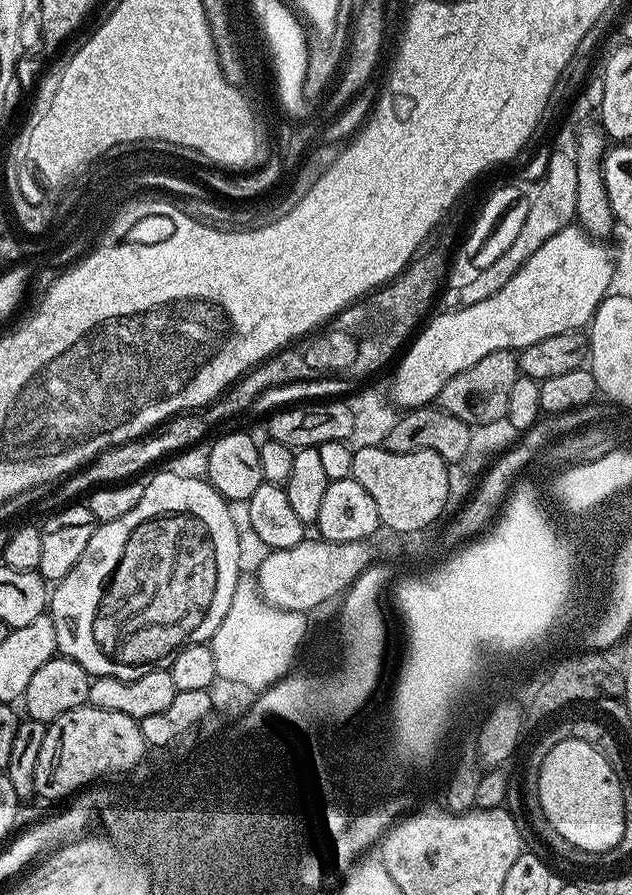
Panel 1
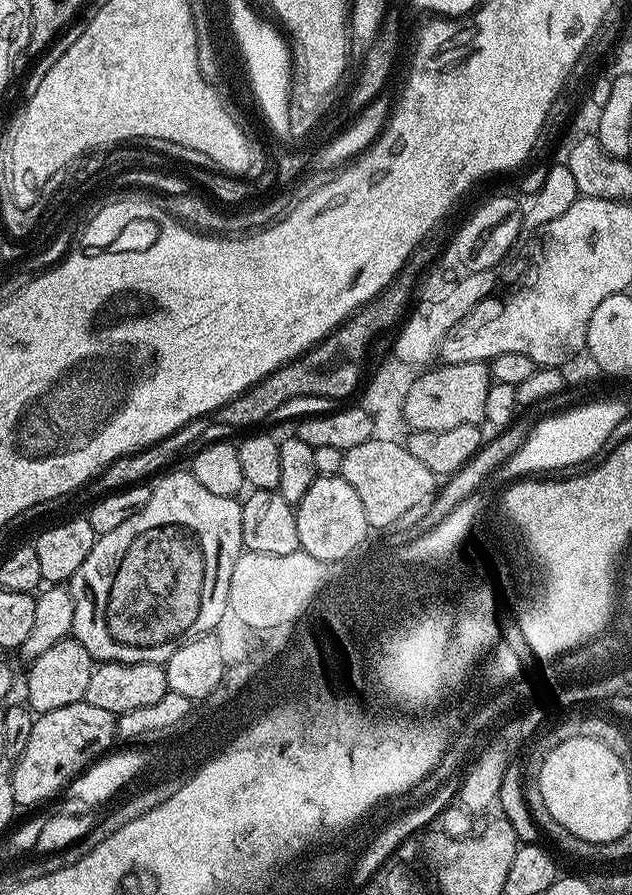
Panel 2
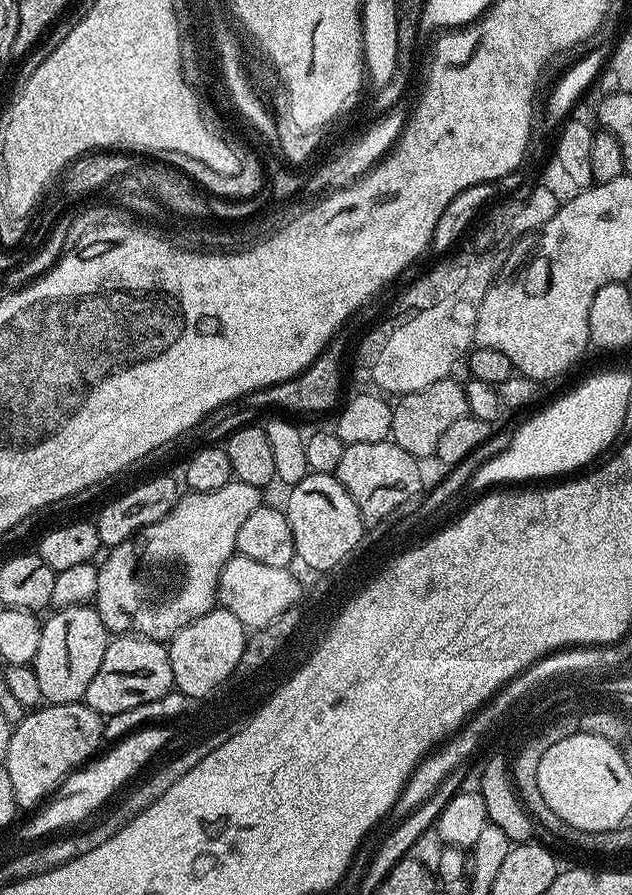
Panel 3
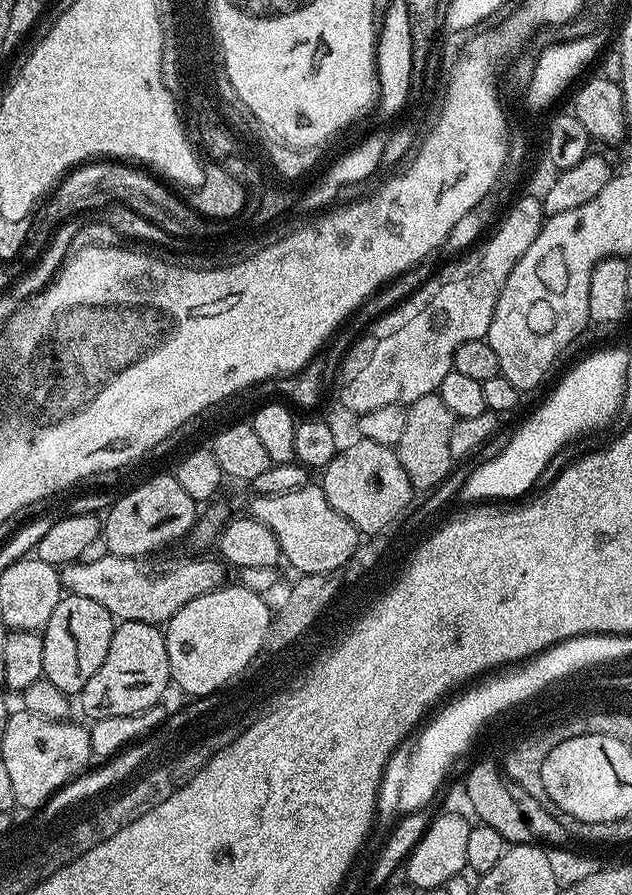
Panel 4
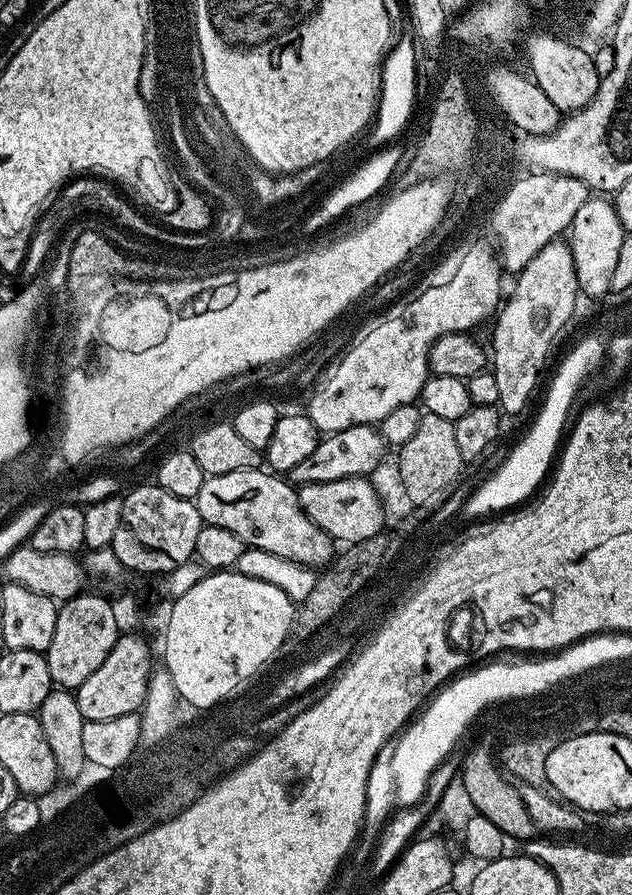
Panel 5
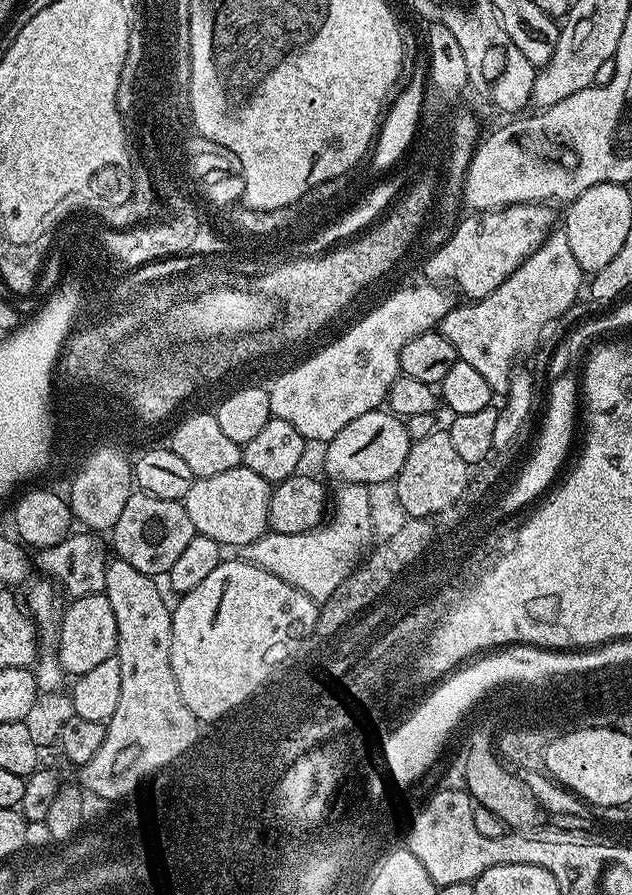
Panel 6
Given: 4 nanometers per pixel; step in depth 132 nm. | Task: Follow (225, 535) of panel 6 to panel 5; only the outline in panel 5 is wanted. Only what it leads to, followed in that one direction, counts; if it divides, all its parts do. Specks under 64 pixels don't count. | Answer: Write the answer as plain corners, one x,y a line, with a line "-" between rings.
247,468
207,477
194,503
204,524
222,526
222,530
238,534
247,547
266,550
278,554
278,558
309,566
324,566
333,559
332,537
306,518
299,491
283,475
271,470

